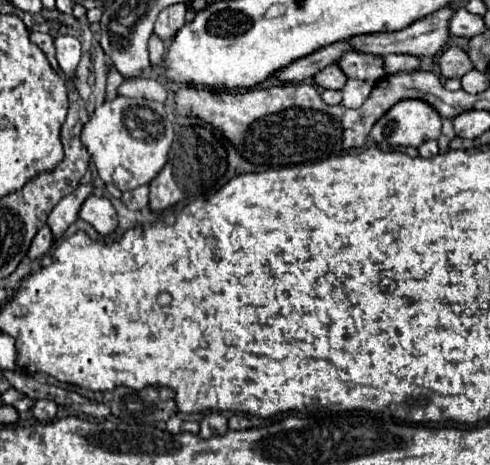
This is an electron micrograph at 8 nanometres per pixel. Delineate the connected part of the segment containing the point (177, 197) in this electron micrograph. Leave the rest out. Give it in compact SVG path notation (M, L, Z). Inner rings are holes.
M171 165L163 167L161 173L149 183L151 185L151 195L149 195L149 207L153 211L163 211L171 205L175 205L177 201L181 201L183 197L187 197L181 185L183 181L179 179L179 185L173 181L173 173L171 173ZM181 187L181 189L179 189ZM175 189L175 191L173 191Z

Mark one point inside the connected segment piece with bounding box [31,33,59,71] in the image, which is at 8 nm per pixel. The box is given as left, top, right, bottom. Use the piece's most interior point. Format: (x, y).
(45, 42)

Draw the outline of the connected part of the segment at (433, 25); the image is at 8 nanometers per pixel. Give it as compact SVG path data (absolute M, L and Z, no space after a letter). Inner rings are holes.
M443 7L415 23L411 23L409 27L401 29L401 31L393 31L393 33L375 33L375 35L357 35L351 37L349 43L355 51L361 53L371 53L371 55L391 55L391 53L407 53L407 55L415 55L415 57L433 57L435 53L439 53L447 41L449 41L449 19L453 15L453 9Z

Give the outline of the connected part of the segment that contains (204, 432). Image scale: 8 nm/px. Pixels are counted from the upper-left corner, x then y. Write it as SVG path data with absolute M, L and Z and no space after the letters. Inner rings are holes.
M207 413L201 421L201 431L199 437L203 439L211 439L217 435L225 435L227 433L227 417L221 413Z

